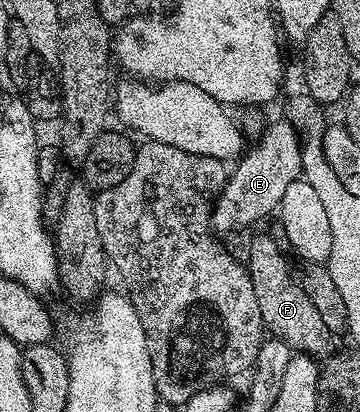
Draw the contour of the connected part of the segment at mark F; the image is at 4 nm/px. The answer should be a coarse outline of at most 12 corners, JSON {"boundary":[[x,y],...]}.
{"boundary":[[256,237],[246,268],[265,330],[323,358],[334,334],[281,242]]}

